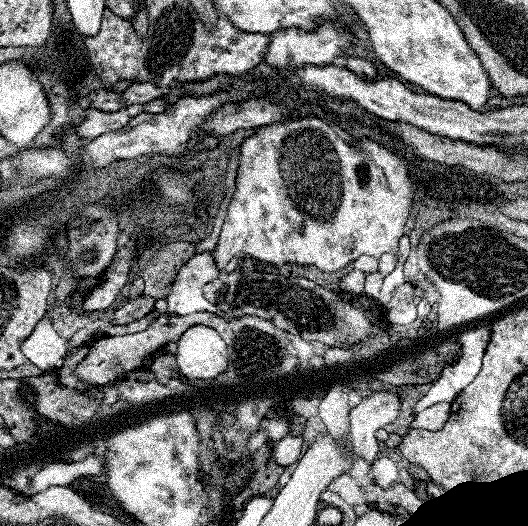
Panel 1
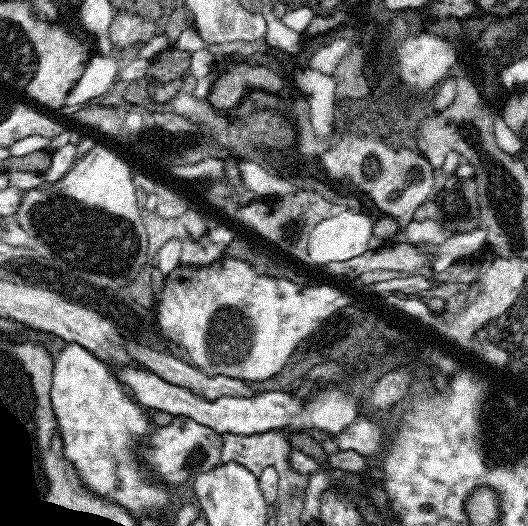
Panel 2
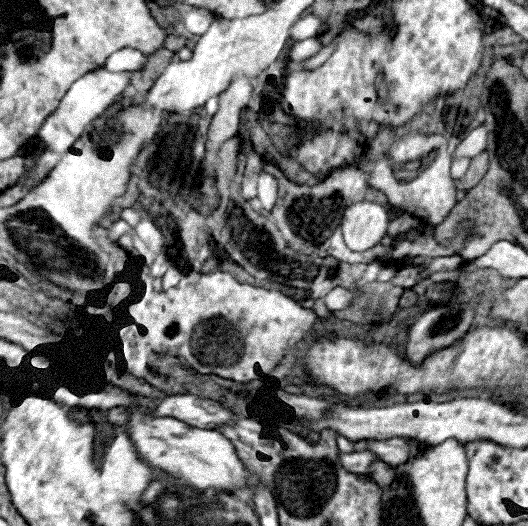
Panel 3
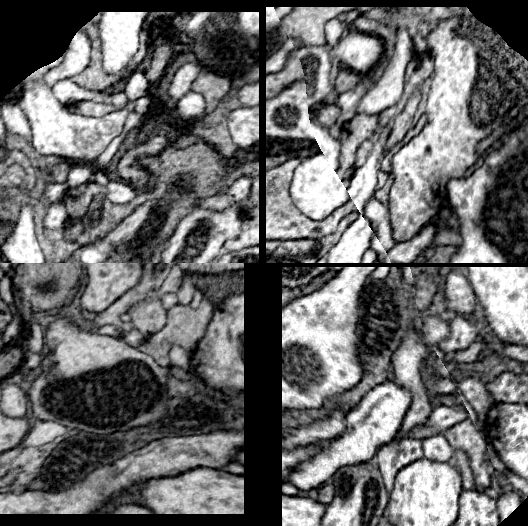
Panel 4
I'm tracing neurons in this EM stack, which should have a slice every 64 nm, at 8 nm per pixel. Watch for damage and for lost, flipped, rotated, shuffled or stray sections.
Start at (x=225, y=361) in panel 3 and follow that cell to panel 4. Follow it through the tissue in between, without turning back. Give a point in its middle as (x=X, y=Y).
(x=313, y=336)

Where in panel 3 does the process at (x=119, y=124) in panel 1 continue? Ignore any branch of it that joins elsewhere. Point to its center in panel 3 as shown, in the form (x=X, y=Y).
(x=396, y=451)

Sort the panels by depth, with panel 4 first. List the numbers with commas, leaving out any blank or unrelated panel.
4, 2, 1, 3

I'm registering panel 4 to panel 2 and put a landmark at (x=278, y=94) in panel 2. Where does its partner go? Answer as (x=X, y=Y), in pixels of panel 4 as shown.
(x=172, y=142)

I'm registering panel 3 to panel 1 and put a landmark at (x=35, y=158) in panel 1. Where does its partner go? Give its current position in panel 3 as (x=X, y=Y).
(x=444, y=427)

